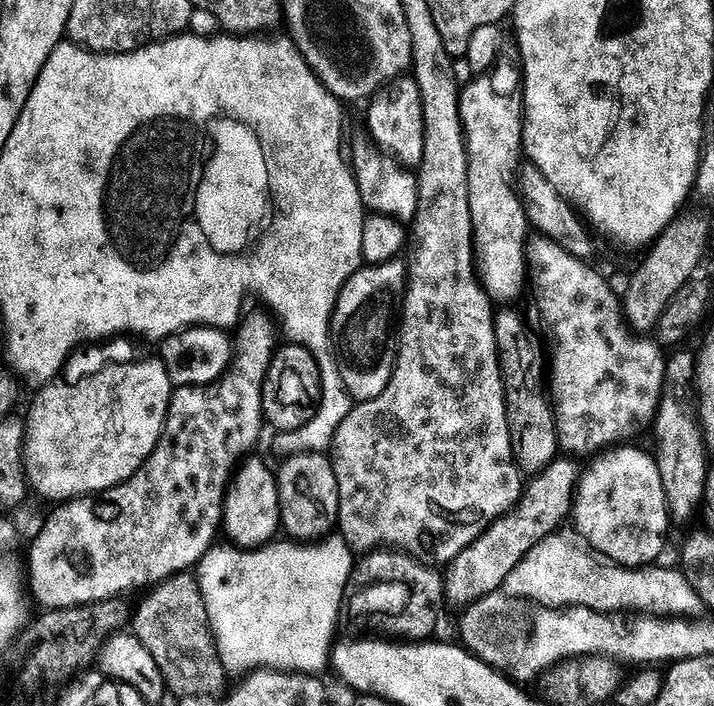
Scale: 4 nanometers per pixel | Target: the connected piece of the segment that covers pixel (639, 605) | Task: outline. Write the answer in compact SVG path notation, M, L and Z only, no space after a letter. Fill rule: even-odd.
M558 532L551 538L546 538L540 543L544 547L544 560L540 566L536 566L538 574L544 576L544 595L556 606L573 606L596 610L598 614L604 614L606 610L614 610L616 614L620 610L634 610L659 617L680 618L687 615L694 604L698 602L695 588L690 584L685 573L678 569L664 568L660 565L647 565L642 568L626 568L611 561L603 552L599 552L591 545L591 541L581 533L564 534Z

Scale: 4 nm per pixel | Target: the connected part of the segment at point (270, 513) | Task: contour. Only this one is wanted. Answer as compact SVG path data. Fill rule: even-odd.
M248 458L237 467L232 483L228 485L228 497L224 500L224 523L223 531L233 545L245 550L262 548L266 544L273 543L277 539L276 531L281 531L280 523L280 488L276 485L277 473L264 460L252 460Z

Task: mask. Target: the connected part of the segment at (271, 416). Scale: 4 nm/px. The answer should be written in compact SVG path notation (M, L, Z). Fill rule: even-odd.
M291 342L277 347L272 364L264 379L264 418L273 429L281 432L299 432L315 418L324 396L325 380L311 348Z

